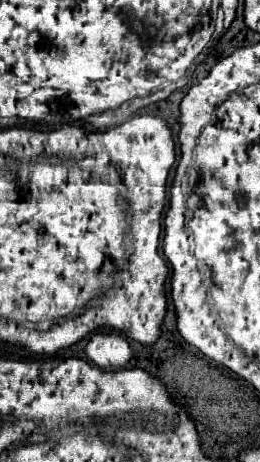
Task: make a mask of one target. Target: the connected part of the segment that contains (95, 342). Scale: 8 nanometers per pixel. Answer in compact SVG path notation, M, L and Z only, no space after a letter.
M109 332L109 334L93 334L89 338L85 352L97 368L117 370L129 362L129 358L131 358L129 352L133 352L133 350L125 336L121 336L117 332Z

